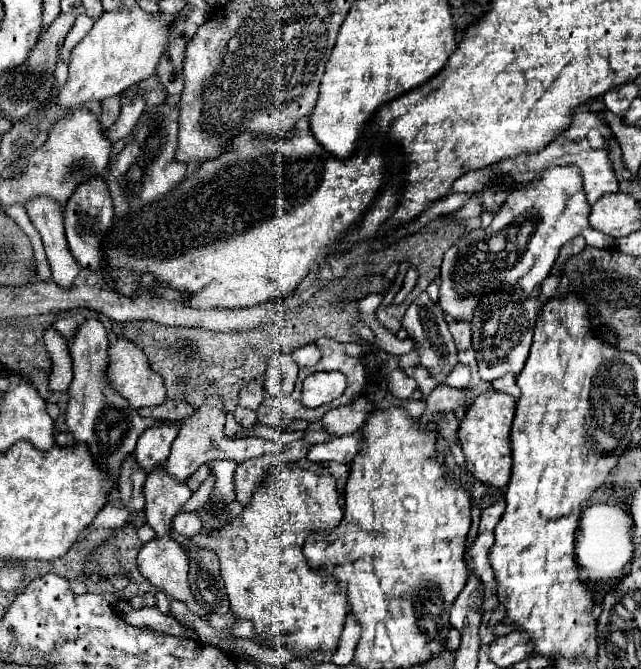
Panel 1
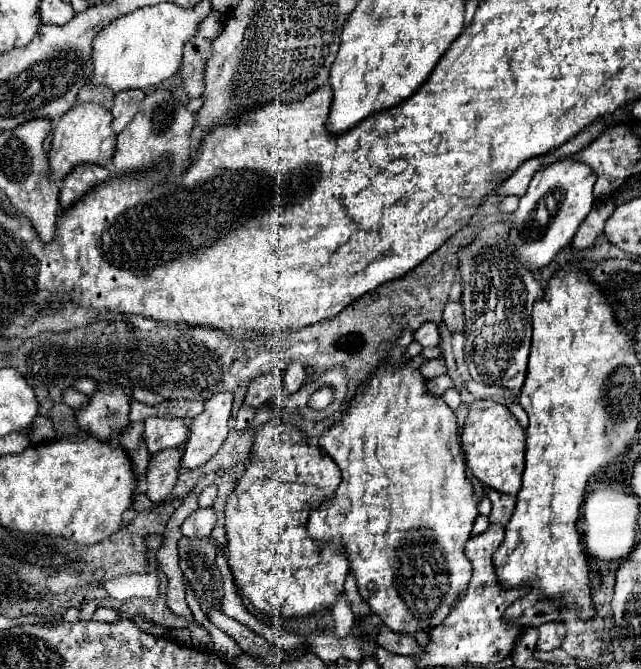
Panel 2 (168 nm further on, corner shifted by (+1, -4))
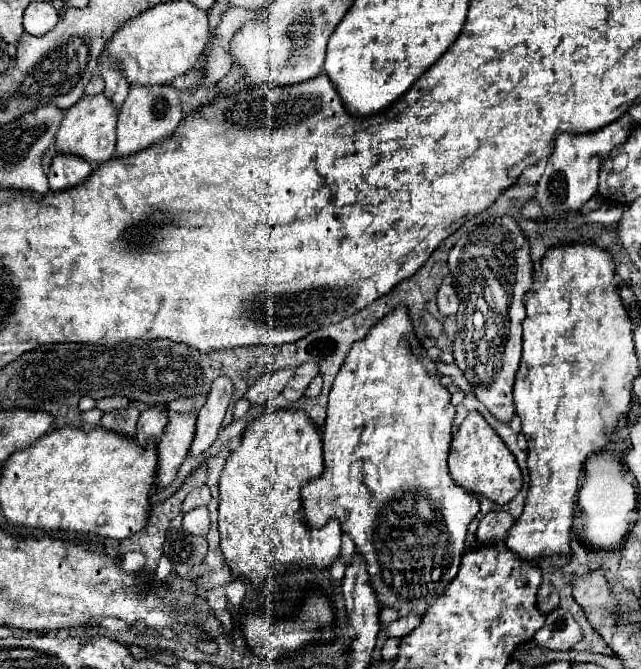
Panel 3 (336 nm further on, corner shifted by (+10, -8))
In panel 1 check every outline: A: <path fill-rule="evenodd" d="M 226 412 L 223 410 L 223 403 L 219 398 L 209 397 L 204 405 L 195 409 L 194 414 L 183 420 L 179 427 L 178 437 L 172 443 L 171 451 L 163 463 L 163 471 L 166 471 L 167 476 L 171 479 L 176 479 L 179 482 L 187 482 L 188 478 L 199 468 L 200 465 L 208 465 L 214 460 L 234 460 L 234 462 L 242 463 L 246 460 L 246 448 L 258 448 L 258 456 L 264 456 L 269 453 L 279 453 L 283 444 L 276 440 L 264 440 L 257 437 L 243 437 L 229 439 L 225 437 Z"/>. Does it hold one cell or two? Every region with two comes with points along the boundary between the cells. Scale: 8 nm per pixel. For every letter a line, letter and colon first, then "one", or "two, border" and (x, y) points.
A: one

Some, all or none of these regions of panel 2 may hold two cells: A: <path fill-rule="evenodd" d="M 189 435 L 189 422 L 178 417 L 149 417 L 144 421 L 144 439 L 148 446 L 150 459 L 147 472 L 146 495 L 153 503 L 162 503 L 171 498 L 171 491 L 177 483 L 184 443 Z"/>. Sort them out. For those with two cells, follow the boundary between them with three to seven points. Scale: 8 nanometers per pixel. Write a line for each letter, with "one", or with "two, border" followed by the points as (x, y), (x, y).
A: two, border (182, 446), (163, 449), (150, 456)

